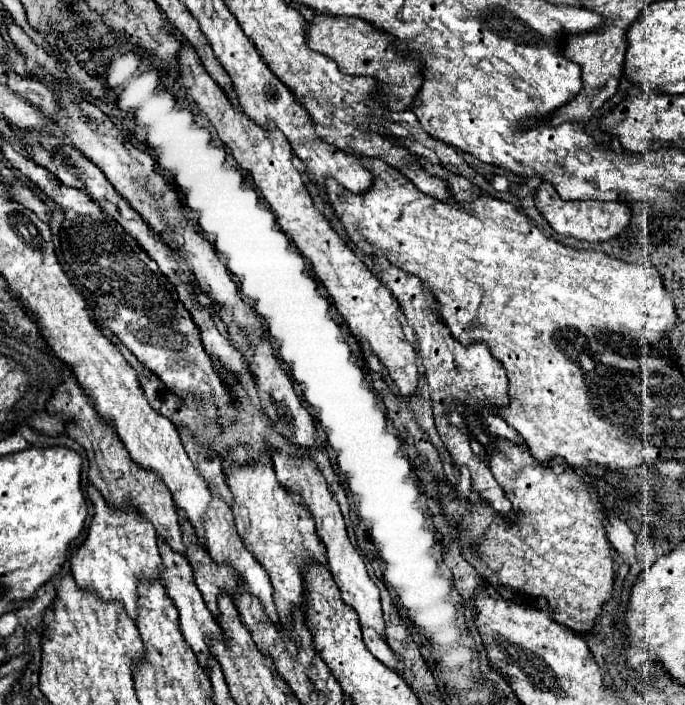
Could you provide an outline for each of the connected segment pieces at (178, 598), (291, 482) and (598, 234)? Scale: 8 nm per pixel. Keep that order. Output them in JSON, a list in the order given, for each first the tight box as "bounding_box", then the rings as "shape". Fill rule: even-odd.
[{"bounding_box":[157,538,221,670],"shape":[[[157,538],[157,540],[159,540],[161,560],[163,560],[163,578],[161,578],[161,580],[163,580],[163,584],[165,584],[167,592],[169,592],[169,596],[171,596],[171,600],[175,602],[175,606],[177,606],[177,610],[179,610],[181,632],[183,632],[187,644],[189,644],[189,646],[193,648],[193,652],[197,654],[199,664],[207,670],[207,654],[209,654],[209,648],[207,648],[207,644],[205,644],[205,636],[203,636],[201,626],[203,626],[203,622],[207,622],[207,638],[221,638],[221,634],[219,634],[219,624],[217,624],[217,620],[213,618],[213,614],[209,612],[209,608],[205,606],[205,600],[203,600],[203,596],[201,596],[201,592],[199,592],[199,588],[197,588],[197,584],[195,584],[193,568],[191,568],[191,564],[189,564],[189,560],[187,560],[183,554],[171,550],[171,546],[167,546],[167,542],[163,542],[161,538]]]},{"bounding_box":[269,448,385,634],"shape":[[[269,448],[269,450],[271,450],[271,458],[273,458],[273,464],[275,464],[275,472],[277,472],[279,482],[285,488],[293,490],[293,492],[301,492],[307,508],[311,510],[311,514],[315,518],[317,536],[325,544],[327,566],[329,566],[331,574],[333,574],[335,584],[341,590],[343,602],[355,608],[355,612],[359,614],[359,624],[361,626],[371,626],[371,628],[375,628],[375,630],[379,630],[383,634],[385,624],[383,624],[383,616],[381,616],[379,588],[371,582],[363,558],[357,554],[357,550],[349,542],[349,536],[347,536],[347,530],[345,530],[345,522],[343,522],[339,504],[337,504],[335,496],[329,492],[327,482],[325,482],[321,470],[317,468],[317,462],[313,458],[309,458],[309,456],[297,458],[297,456],[291,456],[291,454],[285,454],[285,452],[277,452],[275,448]]]},{"bounding_box":[535,182,631,242],"shape":[[[541,182],[535,192],[535,206],[559,234],[573,236],[587,242],[601,242],[617,236],[631,218],[631,210],[625,202],[599,202],[599,200],[561,200],[549,182]]]}]

